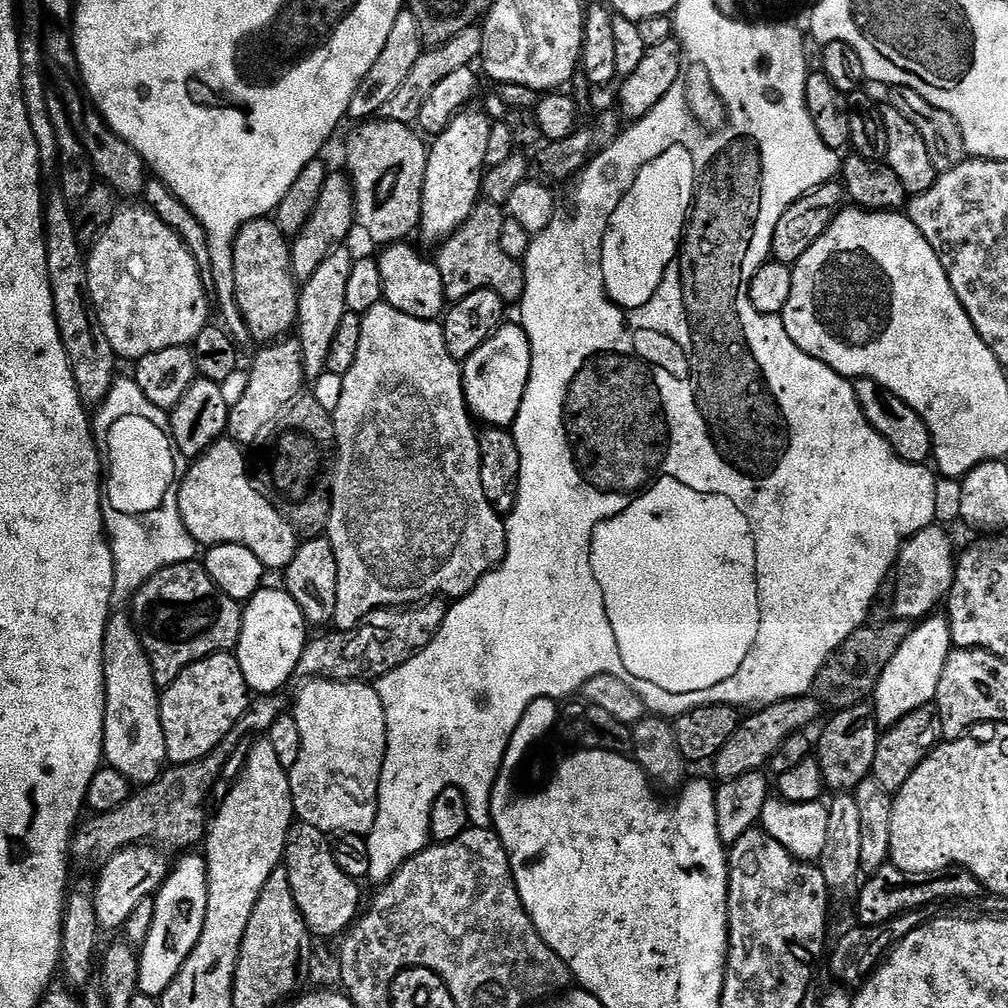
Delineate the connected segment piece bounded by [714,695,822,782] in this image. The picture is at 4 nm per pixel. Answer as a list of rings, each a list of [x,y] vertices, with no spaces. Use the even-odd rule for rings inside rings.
[[[807,695],[799,696],[796,700],[765,704],[759,710],[745,715],[738,730],[730,734],[726,746],[722,746],[722,750],[718,750],[718,754],[714,757],[717,781],[733,780],[742,774],[761,771],[774,754],[774,750],[778,750],[778,746],[782,746],[782,742],[788,736],[793,736],[801,730],[808,730],[808,727],[819,718],[820,711],[822,711],[820,701]]]

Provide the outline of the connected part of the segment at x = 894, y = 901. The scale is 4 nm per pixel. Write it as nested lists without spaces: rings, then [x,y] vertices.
[[[889,862],[871,873],[859,885],[855,900],[857,899],[856,912],[860,915],[859,923],[864,926],[878,926],[889,924],[895,916],[901,916],[904,912],[914,912],[928,904],[941,902],[940,900],[976,900],[979,896],[982,896],[982,889],[978,878],[974,878],[974,874],[970,874],[970,870],[965,868],[953,866],[943,868],[940,872],[906,874]]]

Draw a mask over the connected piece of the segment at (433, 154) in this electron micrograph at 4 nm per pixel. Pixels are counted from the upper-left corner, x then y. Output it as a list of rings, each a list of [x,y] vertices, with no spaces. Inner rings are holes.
[[[465,106],[453,116],[452,121],[438,134],[428,149],[426,178],[422,190],[419,235],[428,240],[443,242],[455,234],[470,218],[482,200],[486,149],[490,147],[490,130],[493,121],[477,106]]]

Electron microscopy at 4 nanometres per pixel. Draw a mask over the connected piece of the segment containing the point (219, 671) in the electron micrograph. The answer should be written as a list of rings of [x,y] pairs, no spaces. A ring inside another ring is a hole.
[[[216,652],[205,660],[191,664],[170,687],[160,693],[160,717],[162,718],[162,734],[166,734],[167,763],[189,764],[198,758],[208,756],[230,734],[230,730],[242,718],[250,703],[250,689],[246,678],[242,678],[242,666],[236,661],[232,652]]]

